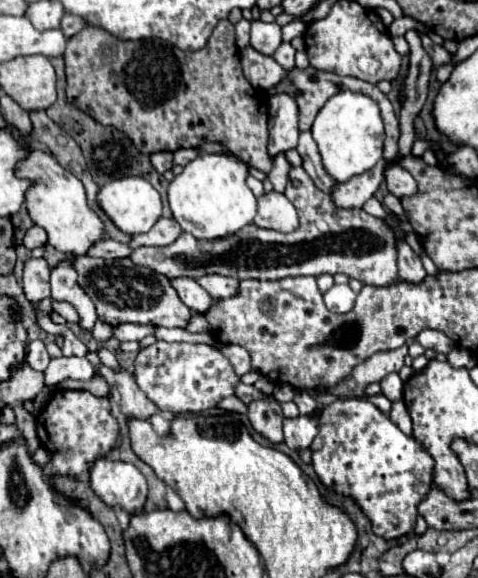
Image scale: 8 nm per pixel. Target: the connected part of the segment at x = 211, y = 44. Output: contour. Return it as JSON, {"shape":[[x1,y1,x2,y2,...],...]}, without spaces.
{"shape":[[221,20,221,22,215,26,215,30,213,30,213,34,211,34,211,38,209,38,209,42,207,42,207,46,201,48,201,50,197,50,197,54,195,54,195,52,183,52,183,50,179,50,177,46,173,46,173,44,169,44,169,42,165,42,165,40,159,40,159,38,121,40,121,38,109,34,109,32,103,30,103,28,85,26,79,34,75,34,75,36,71,36,71,38,67,40,67,48,65,48,63,58,65,58,65,72,67,72,67,100,69,100,71,104,75,104,79,110,87,112,87,114,89,114,91,118,95,118,99,124,105,124,105,126,113,126,113,124,115,124,113,128,119,128,121,132,125,132,125,134,133,140,135,148,137,148,141,154,155,154,155,152,163,152,163,150,175,152,175,150,179,150,179,148,197,148,197,146,201,146,203,140,217,140,217,142,225,144,225,146,227,146,235,156,239,156,243,162,247,162,251,168,257,168,257,170,261,170,261,172,265,172,265,174,271,172,271,168,273,168,273,158,271,158,269,152,267,152,267,144,269,144,267,92,263,94,263,90,253,88,253,86,249,84,249,80,243,76,241,62,239,62,239,48,237,48,237,44,235,44,235,26,233,26,229,20]]}

